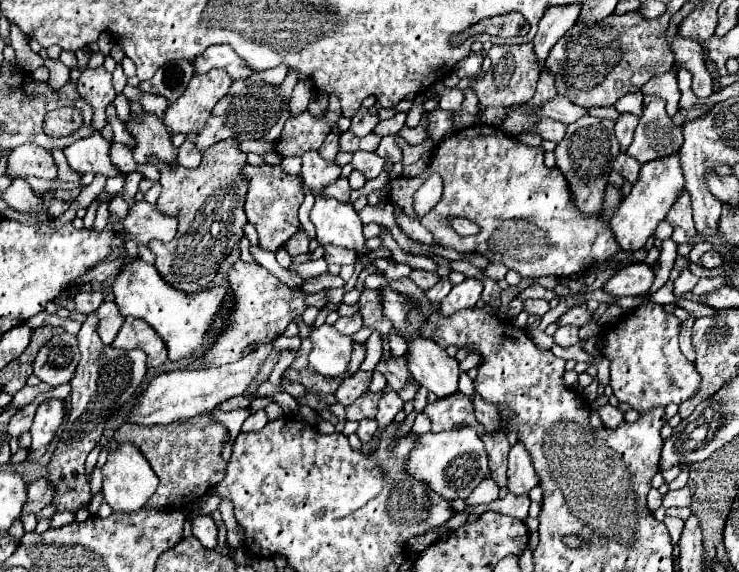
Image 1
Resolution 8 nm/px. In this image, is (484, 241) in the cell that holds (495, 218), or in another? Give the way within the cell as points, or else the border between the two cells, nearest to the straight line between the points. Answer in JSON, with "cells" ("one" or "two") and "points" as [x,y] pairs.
{"cells":"one","points":[[489,230]]}

